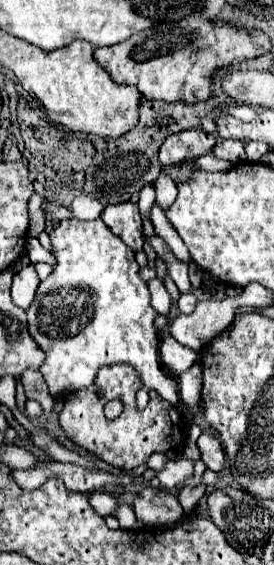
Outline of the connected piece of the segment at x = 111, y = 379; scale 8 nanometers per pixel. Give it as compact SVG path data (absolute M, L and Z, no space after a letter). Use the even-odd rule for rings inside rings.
M125 363L107 365L99 371L97 381L81 389L65 401L63 411L59 413L59 425L63 427L67 439L77 443L81 449L93 453L101 461L131 471L145 463L153 453L167 453L169 449L181 449L187 441L187 425L181 419L179 411L165 399L161 399L153 389L149 391L149 405L145 411L137 411L135 393L143 387L143 381L137 377L135 369ZM119 397L125 405L123 413L117 419L107 419L103 415L103 407L107 401Z

